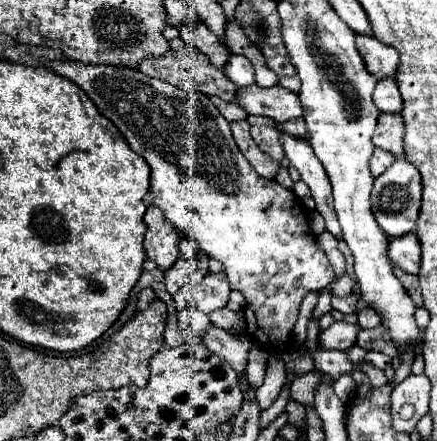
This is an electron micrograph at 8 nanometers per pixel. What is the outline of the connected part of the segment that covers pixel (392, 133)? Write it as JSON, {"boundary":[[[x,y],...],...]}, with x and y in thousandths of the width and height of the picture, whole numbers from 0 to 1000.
{"boundary":[[[872,259],[854,308],[854,327],[872,340],[890,340],[904,354],[922,354],[922,304],[927,281],[918,259]]]}

